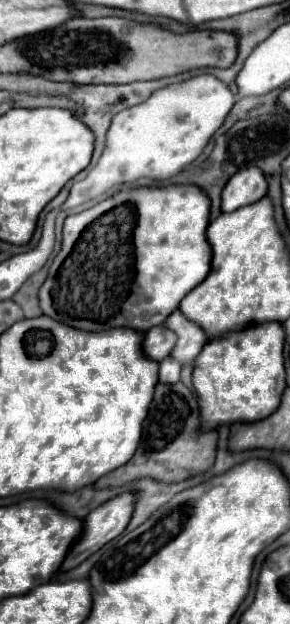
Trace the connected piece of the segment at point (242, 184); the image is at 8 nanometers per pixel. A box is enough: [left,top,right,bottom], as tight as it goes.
[221,167,267,213]

